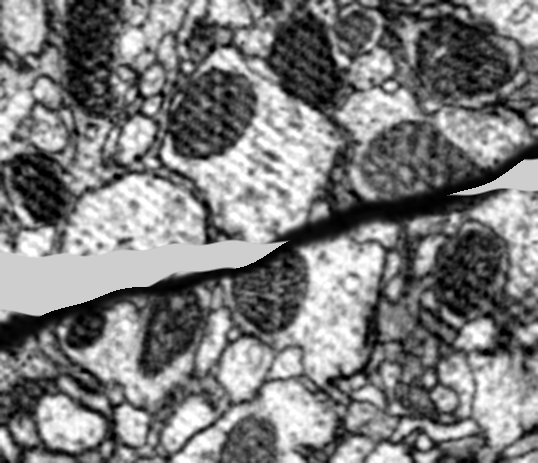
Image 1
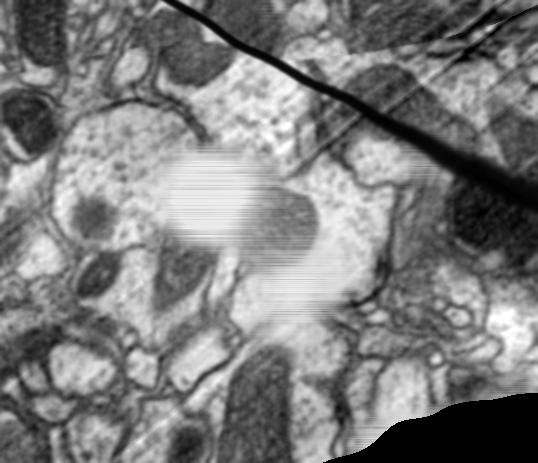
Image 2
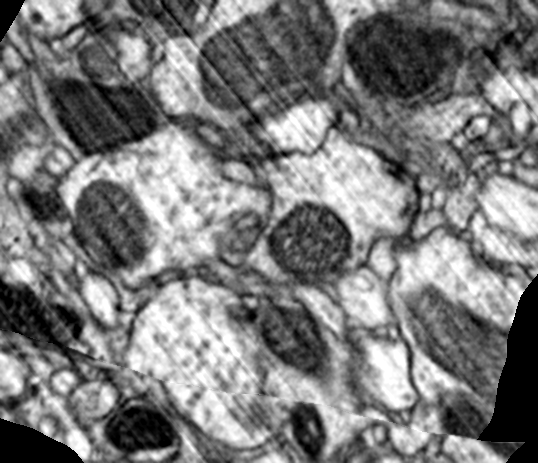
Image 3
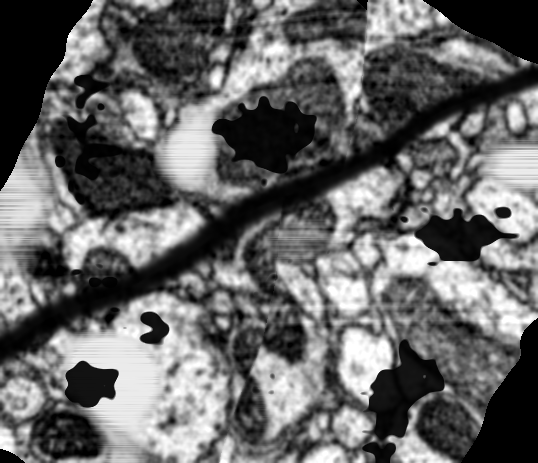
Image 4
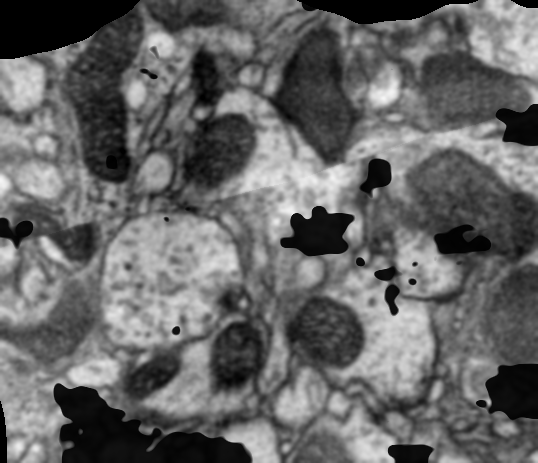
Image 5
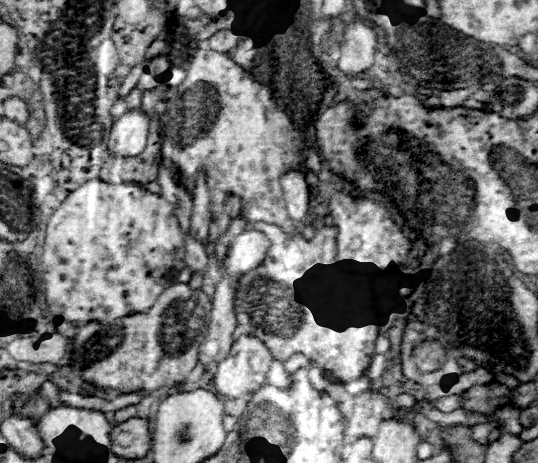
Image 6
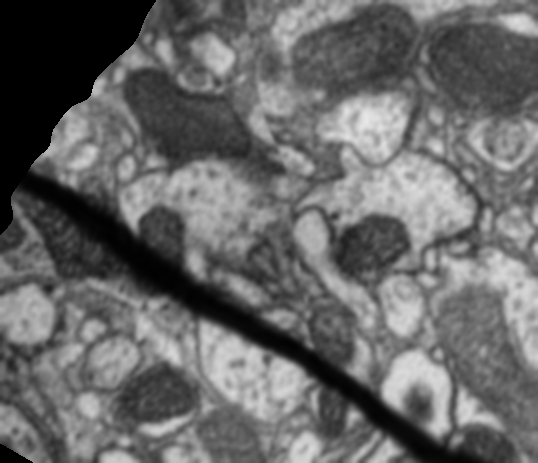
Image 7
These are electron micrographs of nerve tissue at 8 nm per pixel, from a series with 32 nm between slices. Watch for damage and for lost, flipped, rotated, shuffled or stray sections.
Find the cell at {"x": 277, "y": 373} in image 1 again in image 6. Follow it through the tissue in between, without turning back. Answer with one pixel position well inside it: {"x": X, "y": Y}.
{"x": 278, "y": 375}

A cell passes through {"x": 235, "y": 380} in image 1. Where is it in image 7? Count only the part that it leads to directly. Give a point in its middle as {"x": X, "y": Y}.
{"x": 401, "y": 300}

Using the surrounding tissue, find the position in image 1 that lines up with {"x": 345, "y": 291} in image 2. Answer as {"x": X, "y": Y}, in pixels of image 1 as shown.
{"x": 334, "y": 361}

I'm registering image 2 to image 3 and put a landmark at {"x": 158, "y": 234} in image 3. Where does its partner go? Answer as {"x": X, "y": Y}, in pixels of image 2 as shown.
{"x": 215, "y": 84}

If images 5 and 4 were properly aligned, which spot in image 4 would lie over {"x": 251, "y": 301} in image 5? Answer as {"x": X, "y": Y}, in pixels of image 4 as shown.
{"x": 221, "y": 313}

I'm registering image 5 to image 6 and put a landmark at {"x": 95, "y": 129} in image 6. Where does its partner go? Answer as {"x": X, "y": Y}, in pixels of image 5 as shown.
{"x": 123, "y": 162}

